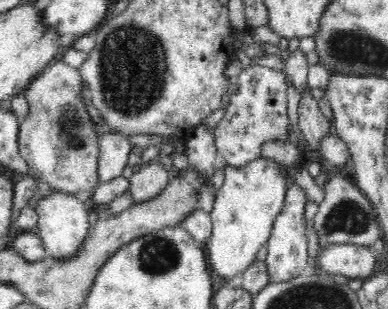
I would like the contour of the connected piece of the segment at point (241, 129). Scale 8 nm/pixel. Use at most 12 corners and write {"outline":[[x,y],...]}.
{"outline":[[243,70],[214,133],[239,168],[288,141],[285,77]]}

